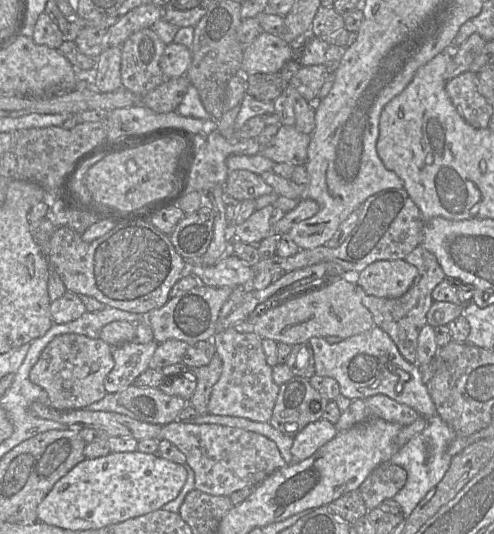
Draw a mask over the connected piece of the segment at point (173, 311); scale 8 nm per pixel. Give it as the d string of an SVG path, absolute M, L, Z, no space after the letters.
M200 284L178 296L169 298L165 305L146 315L146 322L152 328L154 340L160 344L169 339L177 339L191 345L201 340L212 339L216 333L220 310L234 289L228 286L212 287Z

